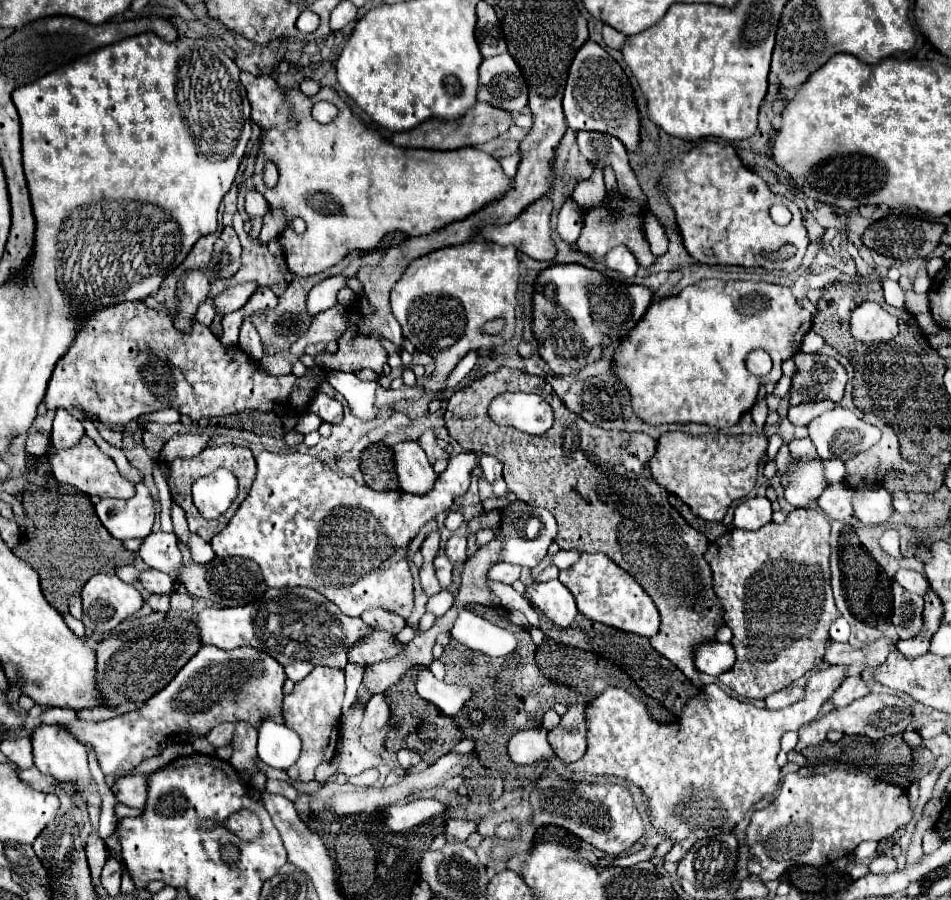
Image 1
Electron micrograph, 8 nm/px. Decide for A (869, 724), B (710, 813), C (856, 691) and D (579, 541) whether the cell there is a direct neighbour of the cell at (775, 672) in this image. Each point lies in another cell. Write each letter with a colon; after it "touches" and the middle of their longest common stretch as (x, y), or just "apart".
A: apart
B: touches (724, 687)
C: apart
D: touches (712, 584)

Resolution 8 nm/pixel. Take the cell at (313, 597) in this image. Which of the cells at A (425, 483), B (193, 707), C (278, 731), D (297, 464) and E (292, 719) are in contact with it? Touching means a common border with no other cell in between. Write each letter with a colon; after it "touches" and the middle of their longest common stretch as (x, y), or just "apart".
A: apart
B: touches (246, 646)
C: apart
D: touches (318, 593)
E: touches (329, 667)

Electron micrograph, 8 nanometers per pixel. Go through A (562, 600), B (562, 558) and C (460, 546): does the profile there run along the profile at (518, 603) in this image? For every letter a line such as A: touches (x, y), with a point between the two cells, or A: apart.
A: touches (529, 603)
B: apart
C: apart

